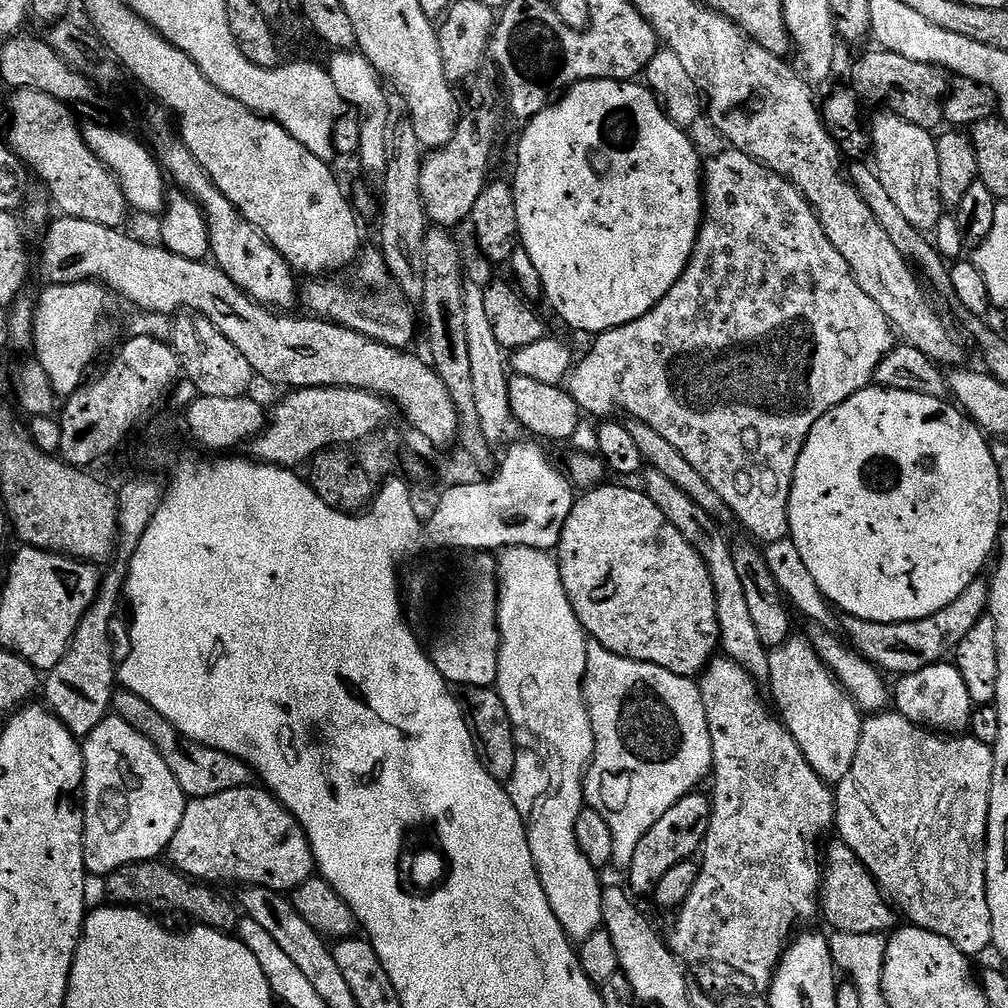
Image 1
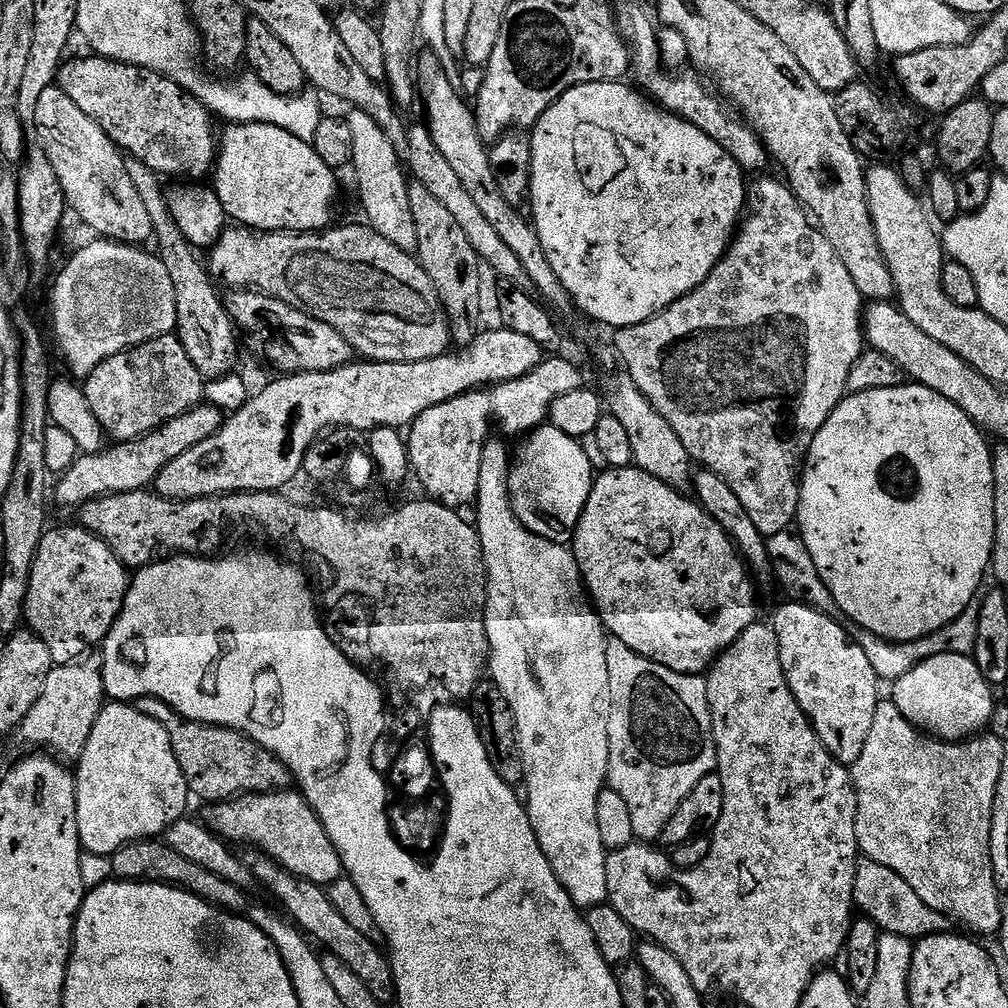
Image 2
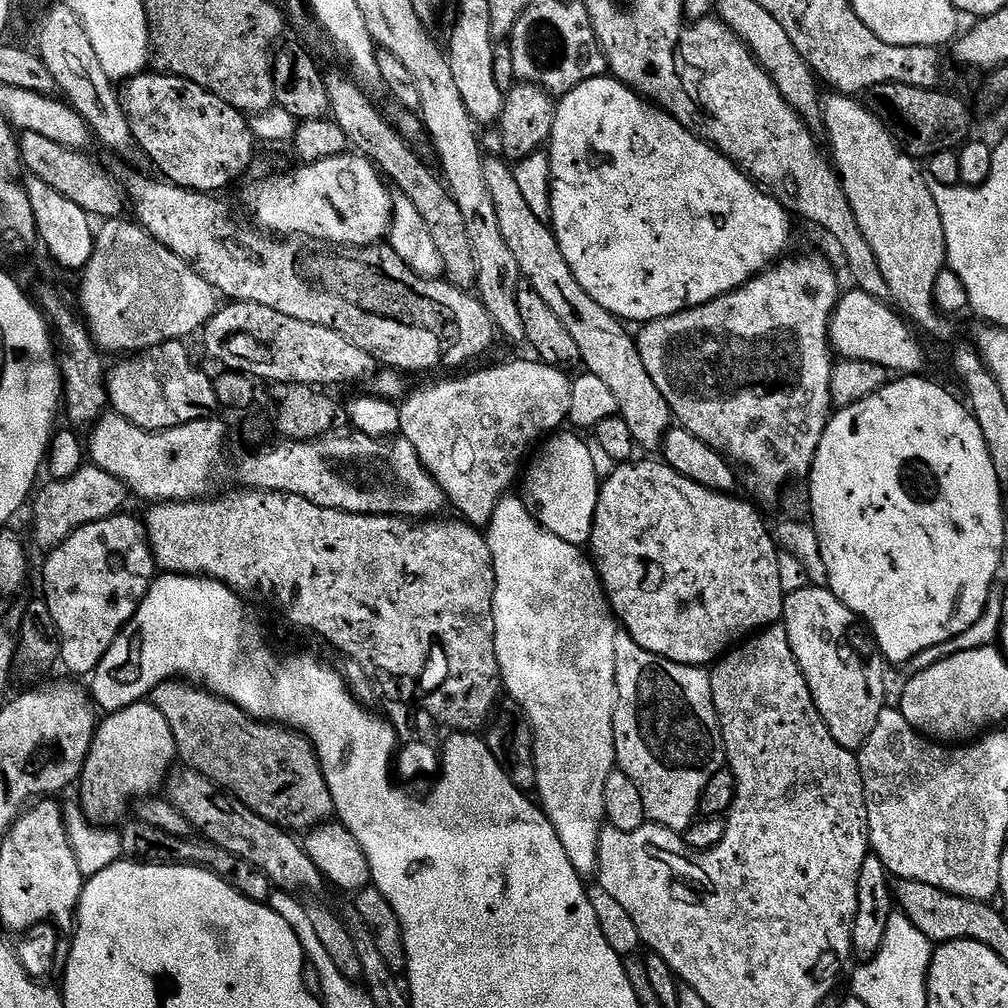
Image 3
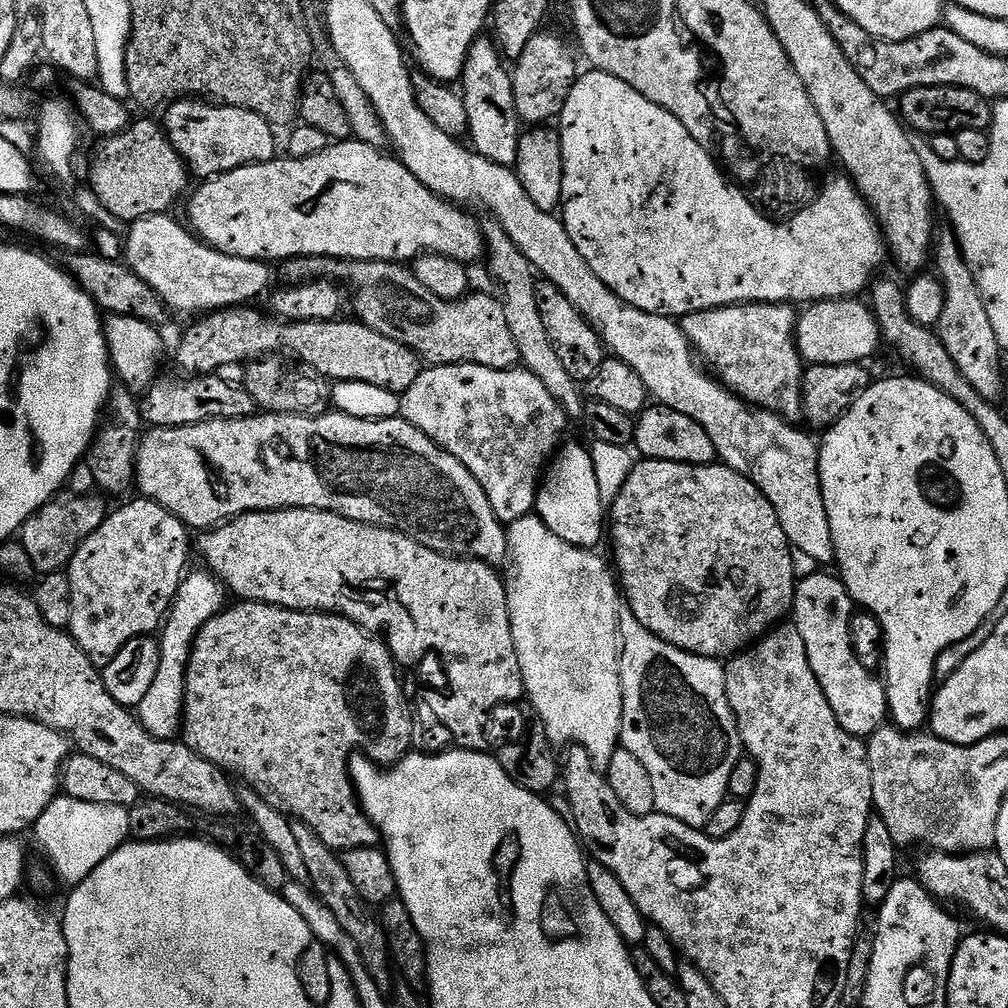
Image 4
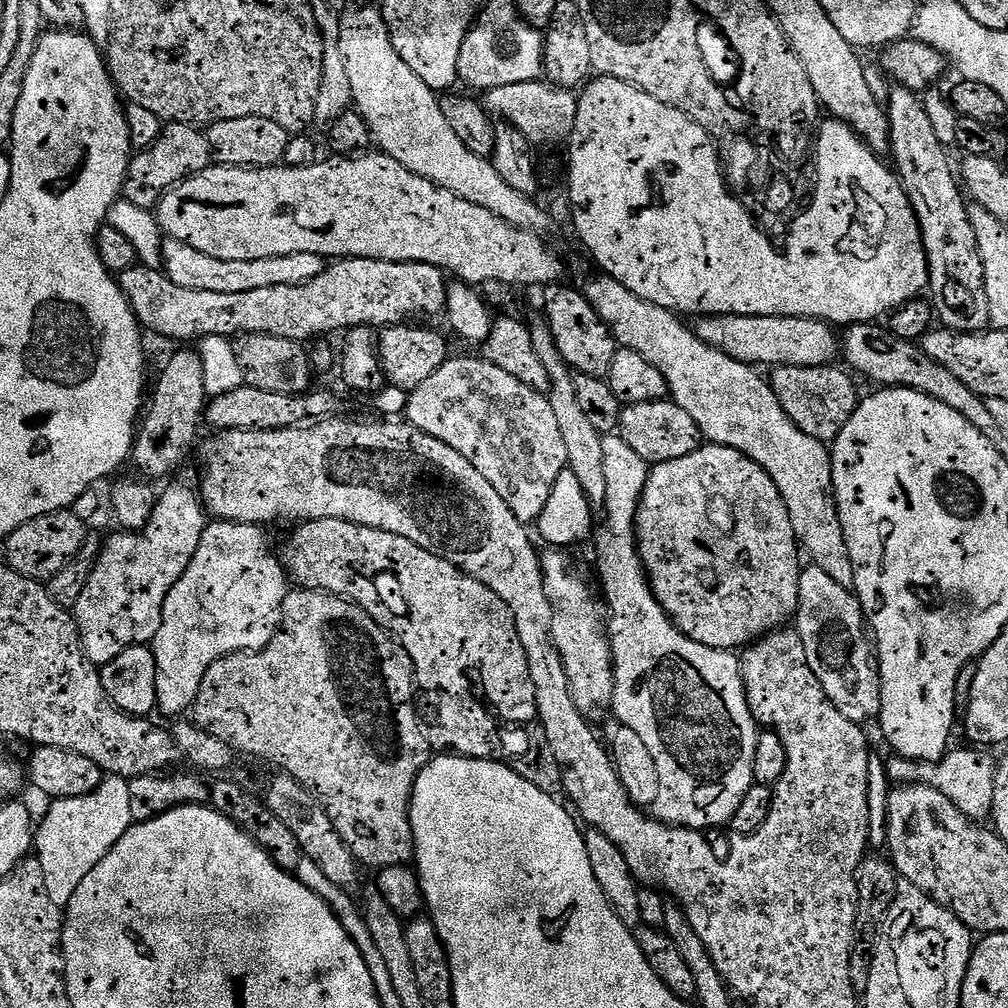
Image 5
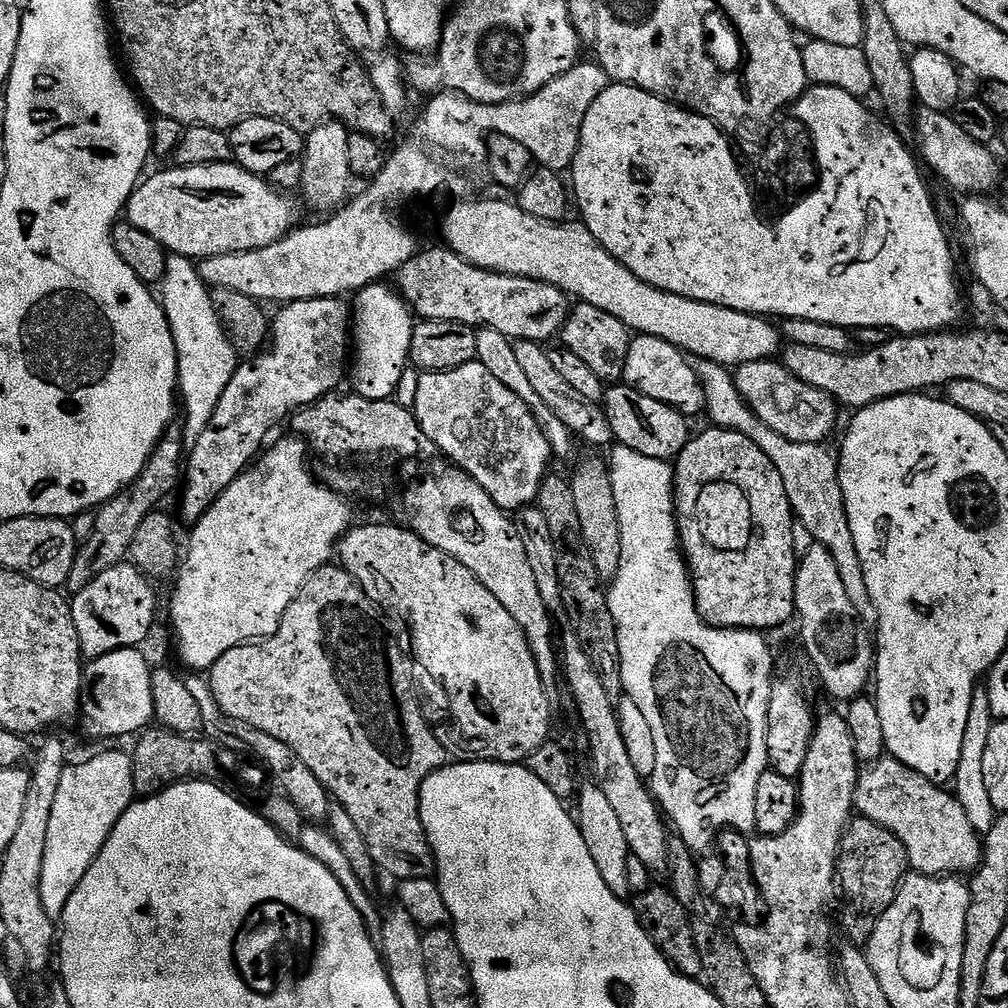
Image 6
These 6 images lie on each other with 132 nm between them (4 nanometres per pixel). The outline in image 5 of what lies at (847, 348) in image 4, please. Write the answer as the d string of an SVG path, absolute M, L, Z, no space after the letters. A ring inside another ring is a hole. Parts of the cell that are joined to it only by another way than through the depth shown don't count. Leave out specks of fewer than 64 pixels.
M706 316L695 321L694 331L703 344L722 350L738 362L753 366L772 364L776 368L822 368L831 365L835 361L832 359L838 356L837 329L823 320L811 320L809 316Z

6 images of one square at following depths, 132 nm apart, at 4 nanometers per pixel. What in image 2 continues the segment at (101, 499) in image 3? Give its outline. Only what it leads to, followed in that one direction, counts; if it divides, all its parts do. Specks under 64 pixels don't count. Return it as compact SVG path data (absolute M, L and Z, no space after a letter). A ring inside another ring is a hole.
M205 402L190 409L186 414L165 422L160 428L146 433L140 439L117 443L90 456L80 454L55 481L55 503L57 500L64 508L79 510L84 504L89 504L92 500L101 500L104 496L143 492L149 486L155 485L158 474L167 464L174 462L178 454L186 454L186 450L194 450L198 442L206 442L206 438L218 434L225 419L224 412Z

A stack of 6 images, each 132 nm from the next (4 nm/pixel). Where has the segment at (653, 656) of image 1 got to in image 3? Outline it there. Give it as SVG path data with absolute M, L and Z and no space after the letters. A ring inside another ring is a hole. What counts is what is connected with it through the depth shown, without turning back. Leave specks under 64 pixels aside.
M644 458L648 460L633 459L631 462L620 462L612 469L612 473L603 477L598 506L594 514L594 526L590 541L590 556L596 566L596 572L604 583L604 593L612 607L619 627L642 646L642 650L650 650L650 654L658 654L670 662L678 662L686 666L711 665L725 655L733 646L741 643L745 638L772 627L784 615L784 598L786 587L780 577L780 556L773 529L760 517L761 509L751 499L739 500L739 495L727 492L715 492L698 482L690 482L682 474L678 474L665 464L660 458Z

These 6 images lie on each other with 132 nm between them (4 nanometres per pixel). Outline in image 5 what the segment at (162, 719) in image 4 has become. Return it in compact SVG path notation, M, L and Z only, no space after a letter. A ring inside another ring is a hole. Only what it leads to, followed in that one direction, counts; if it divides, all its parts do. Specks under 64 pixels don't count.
M213 519L198 542L198 550L186 566L186 574L170 590L166 606L162 606L162 626L150 645L156 659L156 708L171 718L180 718L195 704L198 686L206 678L206 670L222 656L236 652L258 652L266 647L278 631L284 600L290 591L290 577L281 557L268 552L268 536L259 524L239 524Z

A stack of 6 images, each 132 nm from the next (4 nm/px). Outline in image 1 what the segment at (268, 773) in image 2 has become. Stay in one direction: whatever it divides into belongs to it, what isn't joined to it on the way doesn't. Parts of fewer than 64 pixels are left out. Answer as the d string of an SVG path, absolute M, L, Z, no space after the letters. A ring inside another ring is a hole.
M123 690L113 691L111 711L124 722L130 722L130 726L134 726L142 734L146 734L150 742L154 742L166 766L170 766L170 774L178 778L178 786L182 786L185 797L197 800L210 794L222 794L222 790L245 787L251 781L248 779L253 779L252 769L243 760L181 736L180 731L169 720L162 718L162 714L158 714L158 710L150 706L150 702L138 698L138 694Z

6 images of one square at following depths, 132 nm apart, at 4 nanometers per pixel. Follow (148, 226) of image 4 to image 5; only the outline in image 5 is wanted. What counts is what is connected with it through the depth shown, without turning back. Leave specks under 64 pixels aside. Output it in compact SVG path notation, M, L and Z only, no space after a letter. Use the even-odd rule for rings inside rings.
M168 238L163 241L164 262L163 271L178 286L186 286L190 290L214 290L221 294L238 294L245 290L259 290L261 286L294 286L302 282L310 282L310 278L318 278L326 267L325 257L318 254L286 254L278 258L258 258L250 262L230 262L222 258L210 258L210 254L202 254L202 250L194 250L186 242L175 238Z

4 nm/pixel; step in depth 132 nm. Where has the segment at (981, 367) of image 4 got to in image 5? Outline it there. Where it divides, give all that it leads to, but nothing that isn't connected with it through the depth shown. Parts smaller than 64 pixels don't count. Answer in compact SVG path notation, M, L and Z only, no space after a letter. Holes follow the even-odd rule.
M899 86L891 89L893 92L886 99L888 125L890 126L891 163L900 178L904 193L908 195L910 206L914 210L917 222L920 223L922 246L928 259L928 287L931 308L935 319L951 332L982 332L990 324L990 302L986 298L986 274L982 270L982 258L978 254L978 238L974 238L974 226L970 222L969 201L958 179L957 169L952 168L952 160L948 157L949 149L938 142L934 134L933 124L926 114L923 99L908 88Z

